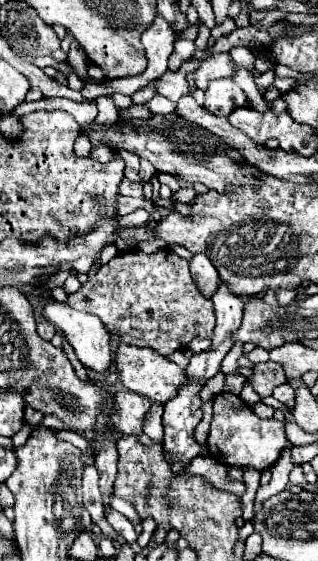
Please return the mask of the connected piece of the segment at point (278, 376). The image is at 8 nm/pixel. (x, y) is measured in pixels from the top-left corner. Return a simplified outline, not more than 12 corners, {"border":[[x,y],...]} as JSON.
{"border":[[273,361],[257,363],[247,381],[261,397],[269,397],[287,377]]}

